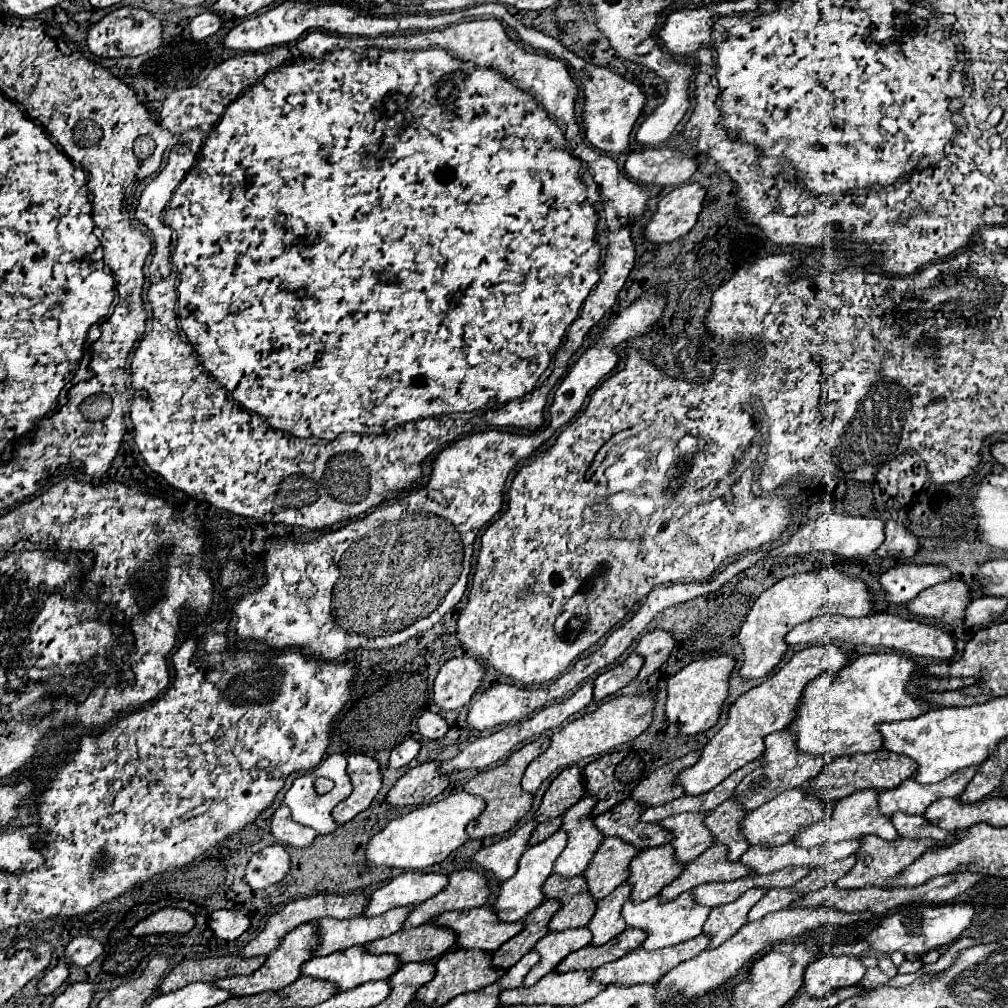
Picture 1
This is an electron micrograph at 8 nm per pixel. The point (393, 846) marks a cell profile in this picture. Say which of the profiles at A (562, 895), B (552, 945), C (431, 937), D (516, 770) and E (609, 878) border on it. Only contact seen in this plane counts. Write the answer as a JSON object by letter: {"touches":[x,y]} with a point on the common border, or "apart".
{"A":"apart","B":"apart","C":"apart","D":{"touches":[479,815]},"E":"apart"}

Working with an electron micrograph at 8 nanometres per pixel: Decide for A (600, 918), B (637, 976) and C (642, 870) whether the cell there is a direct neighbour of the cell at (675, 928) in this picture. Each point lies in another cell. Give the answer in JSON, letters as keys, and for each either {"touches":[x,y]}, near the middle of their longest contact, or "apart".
{"A":{"touches":[620,913]},"B":{"touches":[670,946]},"C":{"touches":[642,900]}}

